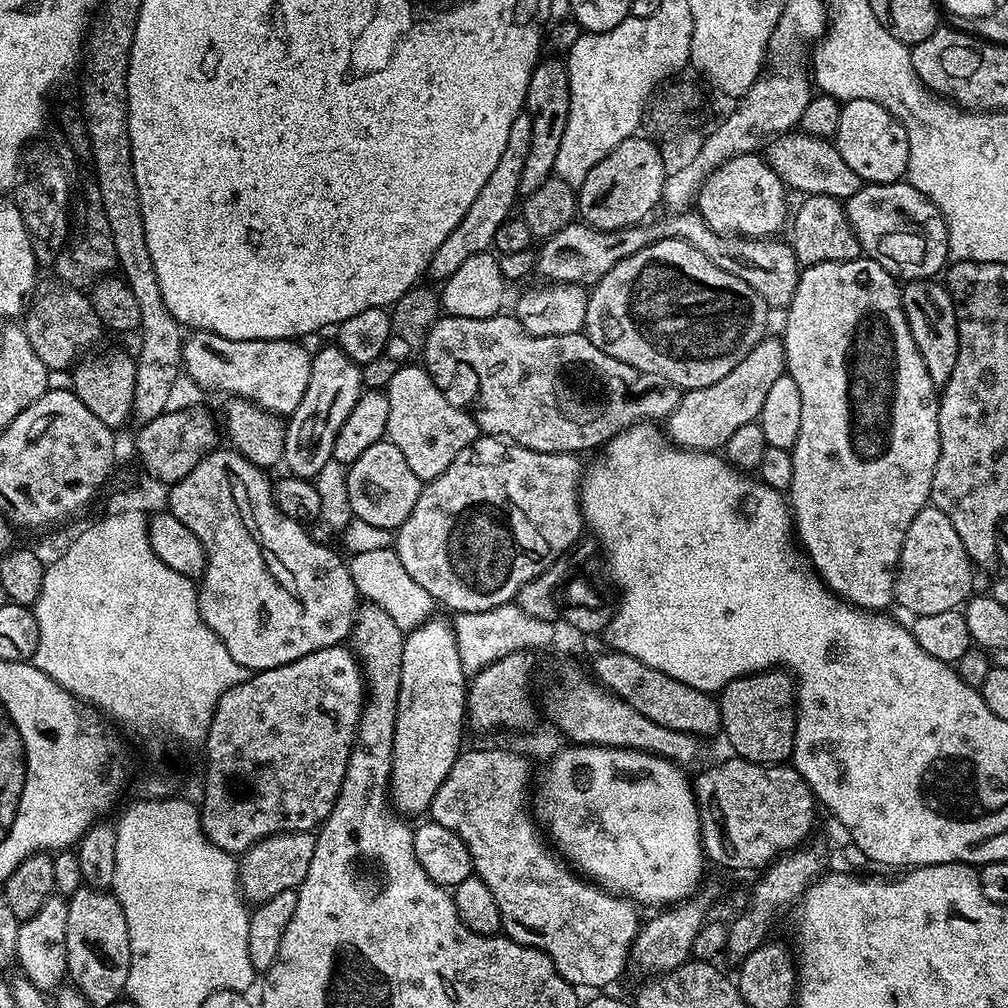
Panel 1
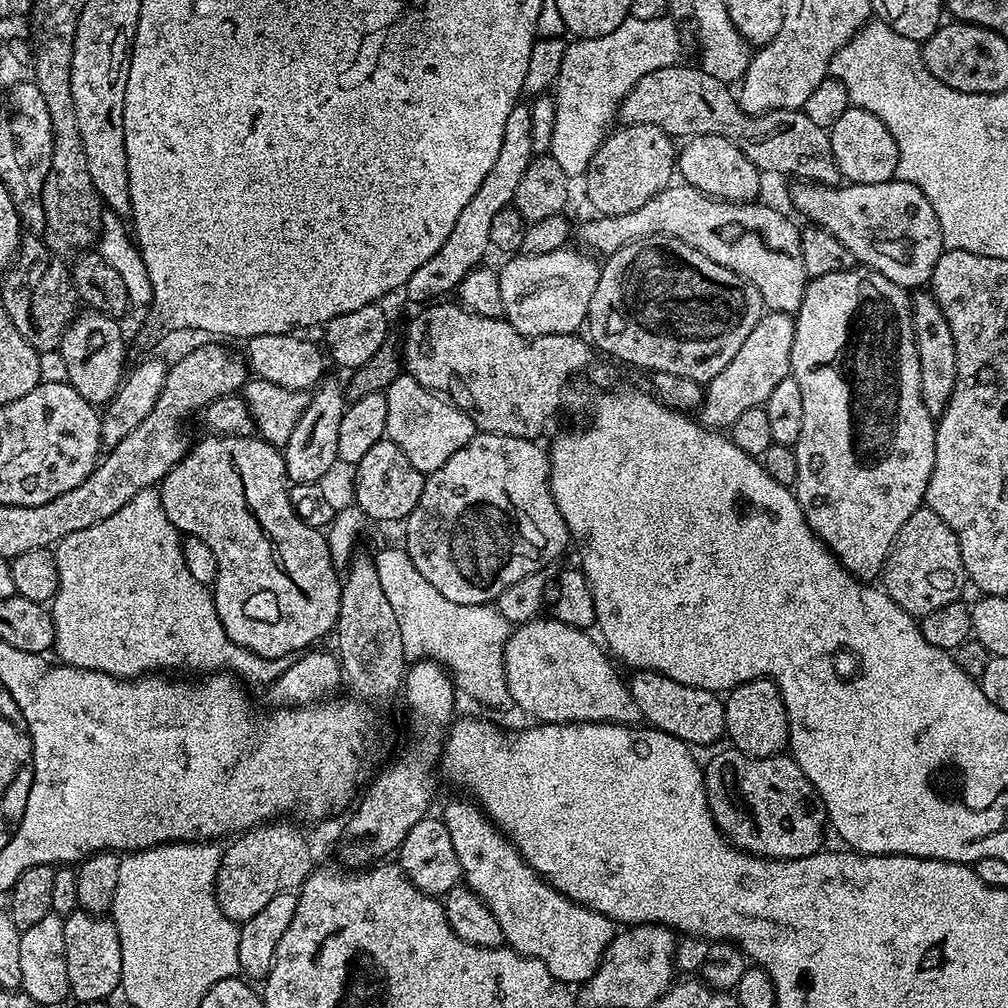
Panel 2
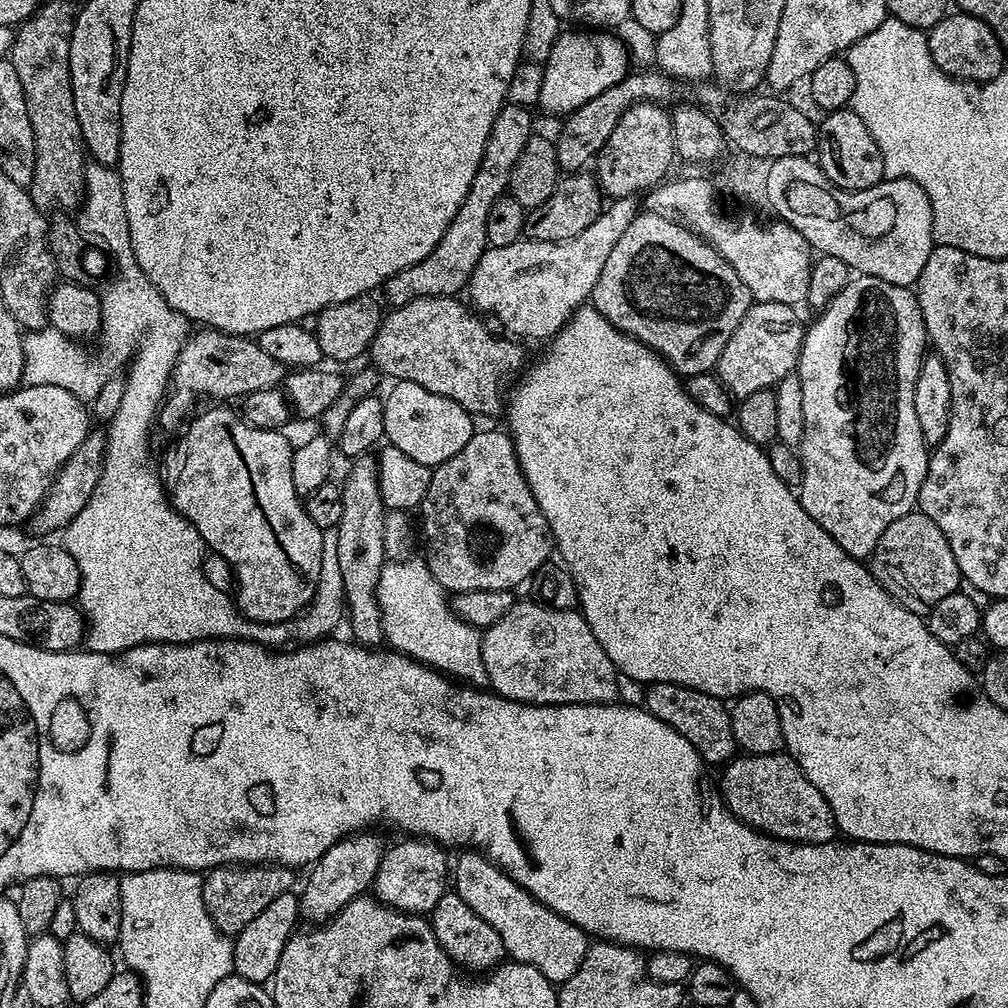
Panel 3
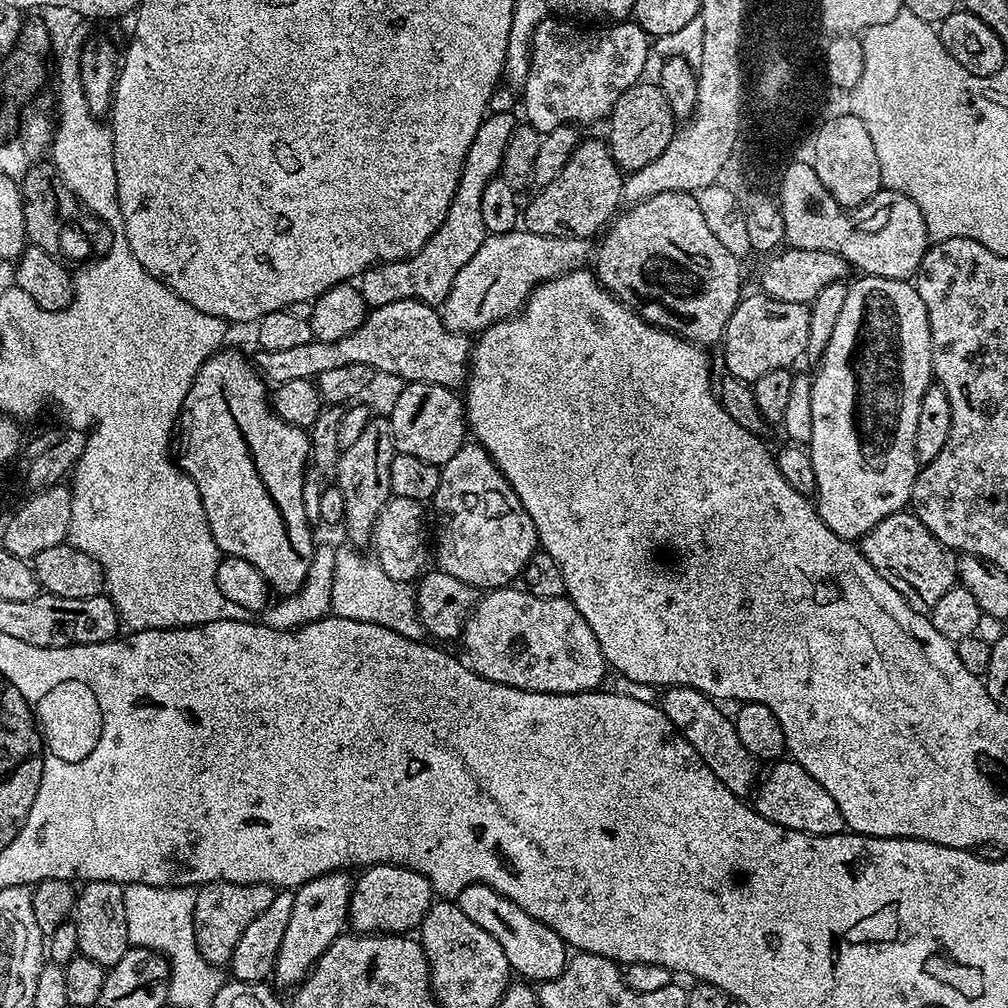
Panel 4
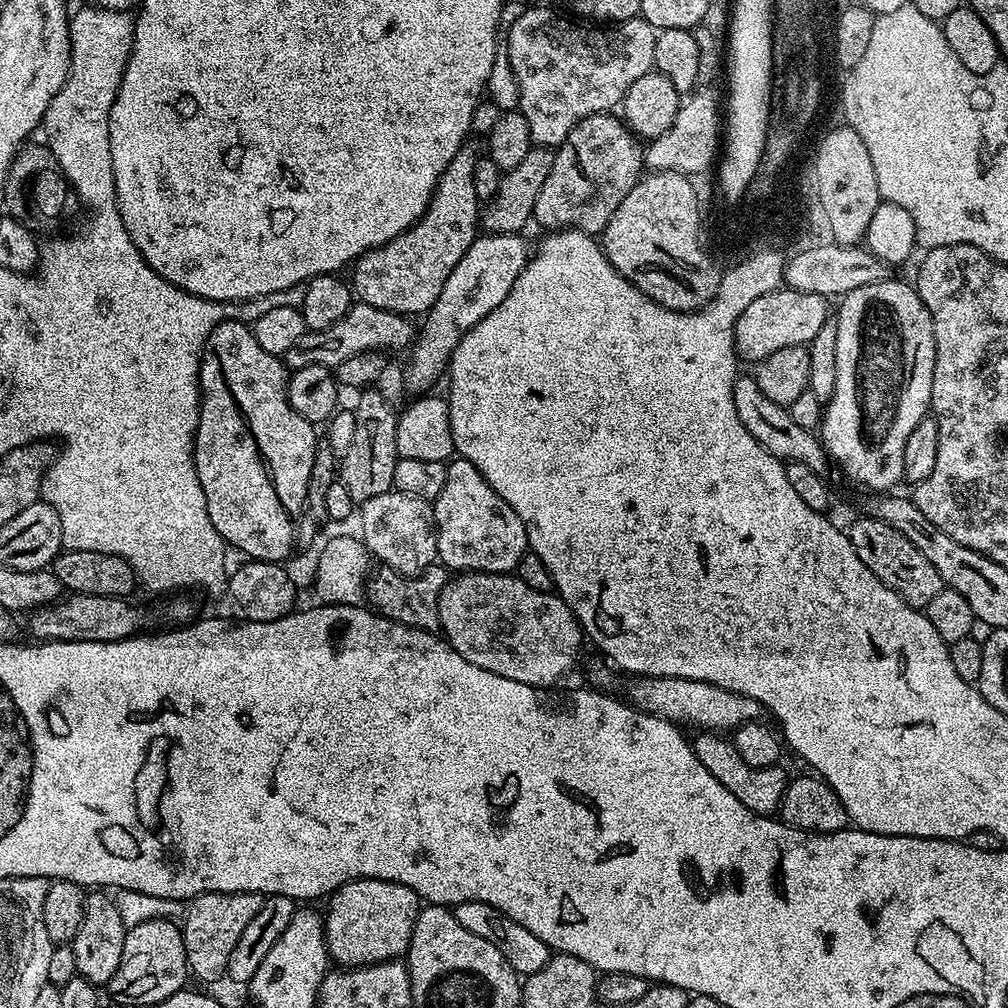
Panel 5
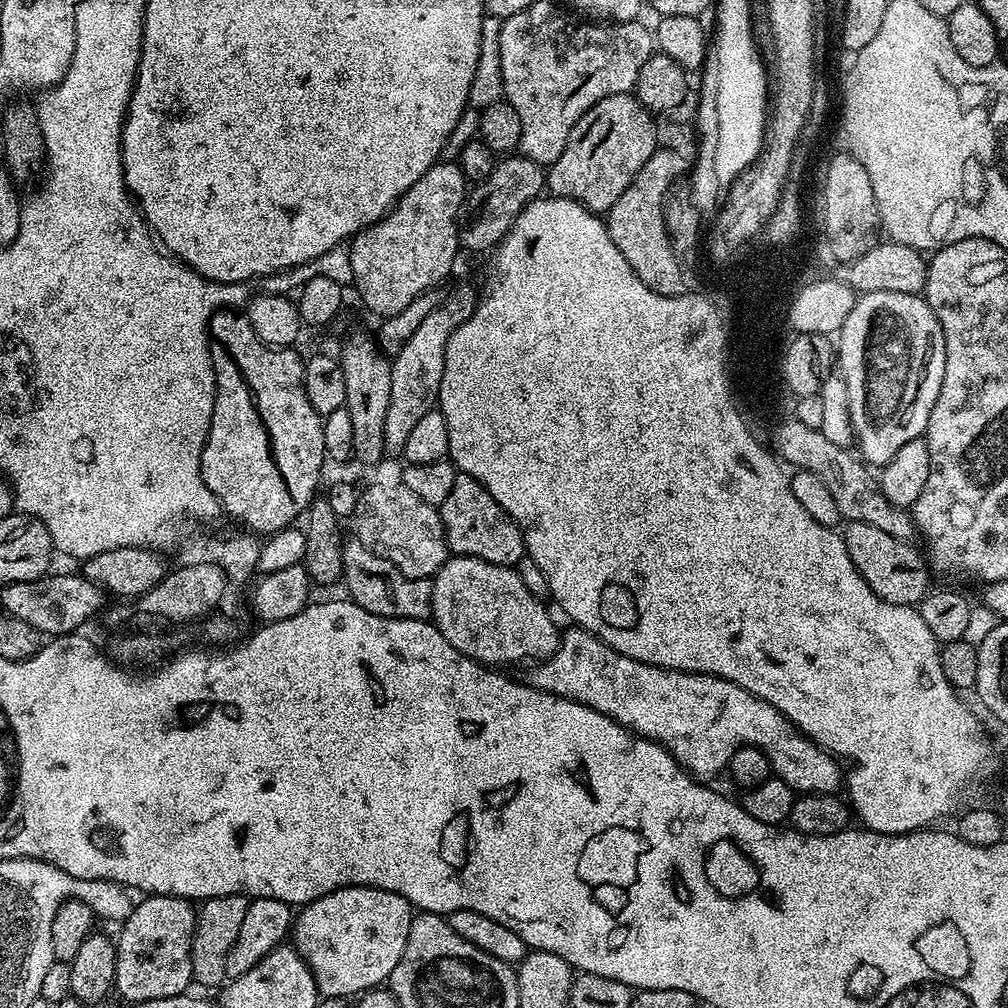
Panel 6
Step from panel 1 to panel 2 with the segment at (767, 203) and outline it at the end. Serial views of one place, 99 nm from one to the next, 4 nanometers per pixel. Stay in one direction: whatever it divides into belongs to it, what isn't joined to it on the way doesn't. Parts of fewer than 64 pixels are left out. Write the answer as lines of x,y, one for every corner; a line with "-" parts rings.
711,132
691,137
685,144
688,145
678,152
678,176
683,183
702,190
708,196
715,196
717,200
752,202
761,195
760,169
750,162
750,158
746,158
746,154
742,154
734,142

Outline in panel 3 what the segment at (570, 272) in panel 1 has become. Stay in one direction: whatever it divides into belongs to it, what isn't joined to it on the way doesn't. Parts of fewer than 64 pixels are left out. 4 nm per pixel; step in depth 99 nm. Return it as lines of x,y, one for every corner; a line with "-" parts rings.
700,176
672,179
658,184
643,197
643,211
673,217
691,232
697,232
723,260
730,262
734,274
746,282
746,290
750,290
753,301
793,306
807,301
814,250
798,230
783,222
759,224
756,220
740,220
736,224
734,217
720,209
710,181

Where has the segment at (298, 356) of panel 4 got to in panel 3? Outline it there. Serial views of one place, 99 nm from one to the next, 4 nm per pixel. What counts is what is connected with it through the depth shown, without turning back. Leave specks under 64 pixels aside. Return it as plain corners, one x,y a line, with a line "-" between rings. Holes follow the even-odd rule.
427,296
414,298
414,302
406,302
401,308
392,308
389,316
387,313
381,319
378,334
374,334
371,363
385,377
392,376
393,381
418,382
418,386
426,386
426,390
458,402
458,406
472,413
473,417
492,416
499,408
501,411
505,407
508,379
525,367
524,348
520,345
523,343
512,338
499,340
467,303
459,304
458,301
456,296
-
201,327
189,335
178,354
172,371
172,383
168,386
164,403
160,405
159,427
179,429
193,415
192,407
199,396
209,396
212,402
232,402
235,396
243,398
254,390
283,385
285,375
286,365
270,358
270,354
266,354
255,339

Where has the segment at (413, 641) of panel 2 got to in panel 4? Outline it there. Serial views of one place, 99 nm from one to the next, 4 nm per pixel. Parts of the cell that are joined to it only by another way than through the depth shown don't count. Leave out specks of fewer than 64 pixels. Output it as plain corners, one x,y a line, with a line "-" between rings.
342,546
336,548
336,561
334,562
334,587
330,590
330,602
332,603
331,615
350,618
358,622
374,622
378,626
386,626
398,634
402,634
411,640
424,640
426,633
420,624
418,610
416,609
416,589
411,583
406,581
394,581
378,560
371,555
363,556
363,551
355,547

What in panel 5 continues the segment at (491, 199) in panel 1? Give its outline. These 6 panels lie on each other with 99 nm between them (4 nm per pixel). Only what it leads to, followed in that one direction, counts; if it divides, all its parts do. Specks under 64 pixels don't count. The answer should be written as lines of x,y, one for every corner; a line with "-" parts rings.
472,142
465,143
458,154
450,158
450,166
446,166
438,178
436,193
419,222
398,234
398,238
372,248
355,261
350,284
359,303
378,306
378,310
401,312
408,318
413,315
411,312
423,314
438,302
438,294
442,294
442,286
446,286
450,270
462,262
462,254
470,250
478,235
482,201
474,194
477,159
475,146

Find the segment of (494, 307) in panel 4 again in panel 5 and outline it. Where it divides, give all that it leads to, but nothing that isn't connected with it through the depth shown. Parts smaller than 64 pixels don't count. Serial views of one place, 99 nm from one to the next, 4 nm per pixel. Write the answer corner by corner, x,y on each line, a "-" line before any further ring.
480,234
462,254
462,262
450,270
450,278
446,278
446,286
442,286
442,294
438,294
438,302
423,313
424,325
419,325
407,353
408,365
404,368
404,384
412,394
428,394
433,391
436,379
445,375
452,352
462,342
462,338
475,326
494,306
510,294
510,286
522,274
530,259
530,244
524,241
523,235
497,236

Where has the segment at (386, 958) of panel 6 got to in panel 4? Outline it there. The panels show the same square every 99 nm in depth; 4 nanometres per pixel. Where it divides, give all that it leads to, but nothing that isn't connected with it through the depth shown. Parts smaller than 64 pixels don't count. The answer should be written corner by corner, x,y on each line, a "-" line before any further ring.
375,864
355,877
352,901
348,907
348,924
356,934
408,934
419,929
433,903
434,893
425,876
409,868
397,868
395,864

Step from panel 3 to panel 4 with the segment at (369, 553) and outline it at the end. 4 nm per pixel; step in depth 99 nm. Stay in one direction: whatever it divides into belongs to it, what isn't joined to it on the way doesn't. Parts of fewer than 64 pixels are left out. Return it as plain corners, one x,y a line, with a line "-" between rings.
373,415
368,419
366,430
362,430
358,442
352,443
340,453
334,484
342,490
342,499
346,501
346,514
342,528
343,531
348,531
349,538
353,540
349,541
353,545
364,546
360,544
367,545
373,539
378,516
382,514
383,507
392,496
390,462
396,454
392,422
387,415

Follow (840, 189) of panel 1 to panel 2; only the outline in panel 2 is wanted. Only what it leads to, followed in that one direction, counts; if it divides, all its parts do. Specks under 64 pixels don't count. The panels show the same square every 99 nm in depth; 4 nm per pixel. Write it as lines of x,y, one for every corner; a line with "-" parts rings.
677,62
666,66
662,70
654,70
654,74
646,74
646,78
639,80
626,94
626,98
620,104
618,116
624,124
654,124
666,130
666,134
673,138
691,138
705,136
711,132
717,136
724,136
730,142
734,142
754,162
761,173
766,171
778,171
784,178
803,178
815,180
818,184
841,183
842,177
838,166
834,162
834,154
828,137
829,129
818,126
802,110
783,108
773,112
763,112
760,116
750,116
740,108
740,102
735,91
732,92
725,81
714,78
714,74
706,74
698,66
687,68
684,62

